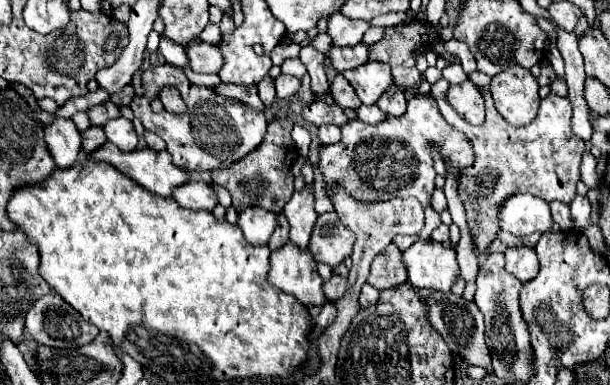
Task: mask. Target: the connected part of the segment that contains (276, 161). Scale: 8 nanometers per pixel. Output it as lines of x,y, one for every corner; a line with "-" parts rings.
291,120
269,122
267,134
265,134
261,146
257,146
257,150
253,150
253,154
247,154
245,158
241,158
241,162
235,162
233,166
229,166
225,170
211,172
213,182
227,188
229,194
233,196
233,206
237,212
241,212
247,206
261,206
265,210
281,212
285,202
291,198
293,174
291,174
289,166
293,166
293,162
297,160
297,150
291,140
291,128
293,128

